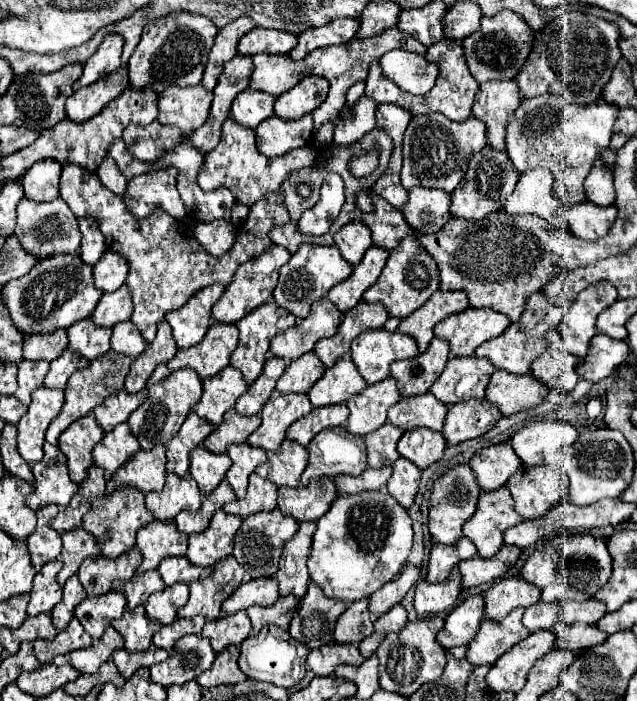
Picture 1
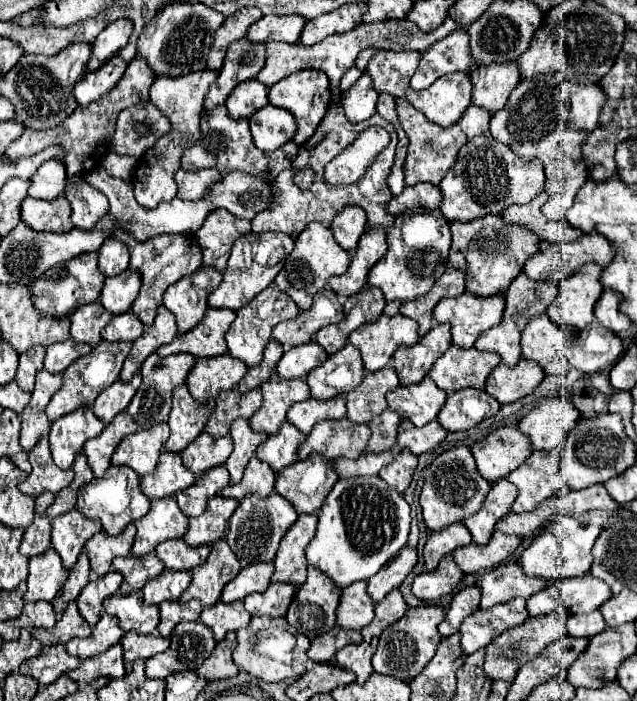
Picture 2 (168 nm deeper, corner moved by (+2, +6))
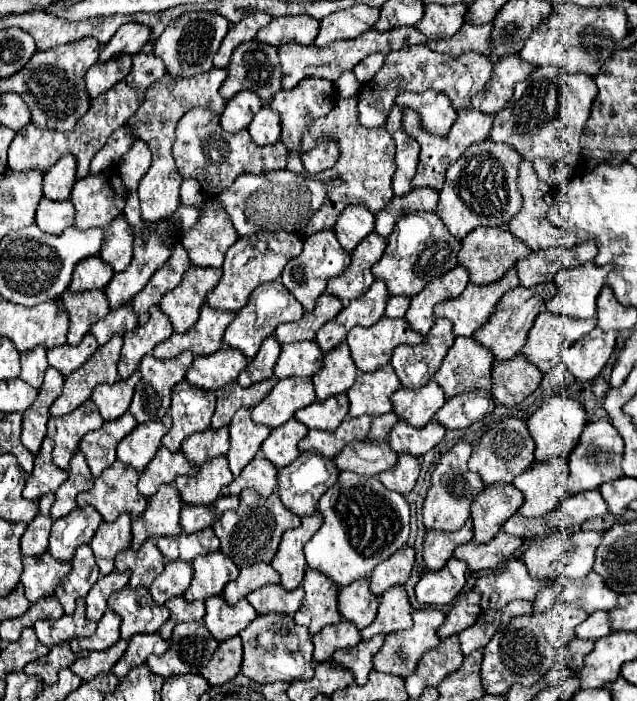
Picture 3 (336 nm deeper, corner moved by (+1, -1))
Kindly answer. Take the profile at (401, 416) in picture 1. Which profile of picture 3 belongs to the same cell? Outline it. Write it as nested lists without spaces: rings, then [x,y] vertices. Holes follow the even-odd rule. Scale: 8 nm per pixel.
[[[435,380],[425,384],[419,390],[399,388],[393,396],[393,412],[399,416],[399,420],[411,424],[411,426],[425,426],[433,414],[443,406],[445,394],[443,388]]]

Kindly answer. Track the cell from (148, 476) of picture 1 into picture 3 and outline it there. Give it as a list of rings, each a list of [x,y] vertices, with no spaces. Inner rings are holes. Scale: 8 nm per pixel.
[[[165,416],[159,422],[139,424],[131,434],[127,434],[117,446],[117,460],[133,466],[137,472],[143,472],[151,458],[161,446],[161,438],[169,432],[171,418]]]

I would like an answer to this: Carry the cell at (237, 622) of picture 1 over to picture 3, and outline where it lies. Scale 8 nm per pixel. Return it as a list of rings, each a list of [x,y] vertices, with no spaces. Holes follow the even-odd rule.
[[[221,596],[205,600],[205,626],[217,642],[223,642],[235,634],[239,634],[253,618],[257,618],[255,608],[243,598],[237,604],[229,606]]]

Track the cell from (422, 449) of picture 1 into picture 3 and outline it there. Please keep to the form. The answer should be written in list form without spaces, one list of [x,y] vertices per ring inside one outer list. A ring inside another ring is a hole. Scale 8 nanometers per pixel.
[[[431,420],[429,424],[425,424],[421,428],[397,422],[395,428],[391,430],[389,446],[397,454],[407,452],[407,454],[413,454],[413,456],[423,456],[433,446],[437,446],[443,440],[443,436],[445,436],[445,428],[435,420]]]

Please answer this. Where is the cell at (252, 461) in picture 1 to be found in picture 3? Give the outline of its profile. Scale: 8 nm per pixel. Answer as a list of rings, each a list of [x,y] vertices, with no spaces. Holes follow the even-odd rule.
[[[243,408],[239,414],[233,416],[229,430],[231,430],[231,448],[227,460],[233,476],[239,476],[241,470],[257,456],[263,440],[269,436],[271,430],[267,426],[253,424],[251,412]]]

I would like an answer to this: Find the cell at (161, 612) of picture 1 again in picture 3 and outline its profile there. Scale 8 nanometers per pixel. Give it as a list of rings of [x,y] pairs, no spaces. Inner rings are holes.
[[[167,562],[165,570],[149,586],[153,602],[155,604],[165,604],[173,596],[183,596],[183,592],[189,588],[192,575],[191,564]]]

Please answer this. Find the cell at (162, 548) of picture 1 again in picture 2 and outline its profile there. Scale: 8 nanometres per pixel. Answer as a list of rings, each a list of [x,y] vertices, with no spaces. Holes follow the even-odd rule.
[[[166,497],[162,501],[152,501],[152,509],[146,517],[136,523],[136,537],[132,545],[132,555],[140,557],[156,549],[158,543],[166,539],[180,539],[186,533],[188,517],[180,513],[174,497]]]

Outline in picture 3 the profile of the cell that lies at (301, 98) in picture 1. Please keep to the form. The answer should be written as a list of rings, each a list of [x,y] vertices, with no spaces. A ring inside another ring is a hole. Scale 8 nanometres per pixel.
[[[307,78],[307,80],[301,80],[293,90],[281,90],[277,92],[271,102],[267,104],[273,112],[279,114],[281,118],[281,142],[287,144],[287,148],[291,152],[299,152],[301,150],[301,140],[303,140],[303,134],[307,132],[307,128],[321,116],[325,116],[337,102],[337,96],[335,96],[335,86],[333,82],[329,80],[323,80],[323,78]]]

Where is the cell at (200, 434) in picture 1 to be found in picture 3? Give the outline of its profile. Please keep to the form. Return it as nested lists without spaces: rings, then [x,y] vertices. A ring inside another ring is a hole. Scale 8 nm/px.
[[[181,380],[173,388],[171,400],[171,430],[163,436],[163,446],[171,452],[179,452],[183,440],[195,432],[205,432],[209,428],[211,416],[215,412],[215,394],[201,388],[193,388],[187,380]]]

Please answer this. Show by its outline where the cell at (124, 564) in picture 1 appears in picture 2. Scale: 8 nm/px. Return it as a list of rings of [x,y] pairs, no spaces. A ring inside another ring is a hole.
[[[130,523],[120,535],[110,537],[108,533],[100,531],[94,537],[90,537],[86,541],[86,555],[90,557],[90,565],[92,565],[92,573],[96,573],[98,577],[106,575],[110,571],[112,559],[118,555],[130,555],[132,543],[134,543],[134,535],[136,535],[136,527],[134,523]]]

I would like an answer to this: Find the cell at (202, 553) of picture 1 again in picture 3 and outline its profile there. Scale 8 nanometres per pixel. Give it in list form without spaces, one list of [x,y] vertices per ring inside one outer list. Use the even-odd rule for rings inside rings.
[[[221,496],[219,500],[215,500],[215,504],[207,506],[207,508],[187,508],[183,504],[183,512],[181,512],[181,528],[185,534],[193,534],[205,528],[211,528],[227,510],[237,510],[239,508],[239,498],[235,496]]]

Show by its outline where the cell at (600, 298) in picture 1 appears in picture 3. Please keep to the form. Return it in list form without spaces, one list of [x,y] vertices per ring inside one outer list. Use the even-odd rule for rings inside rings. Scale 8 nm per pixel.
[[[581,264],[561,270],[553,279],[557,293],[545,306],[547,310],[571,318],[593,318],[597,310],[597,296],[607,282],[605,266]]]

